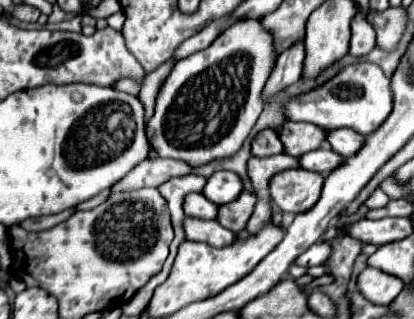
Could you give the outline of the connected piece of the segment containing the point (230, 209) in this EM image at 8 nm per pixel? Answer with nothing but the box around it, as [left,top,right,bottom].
[216,190,256,232]

